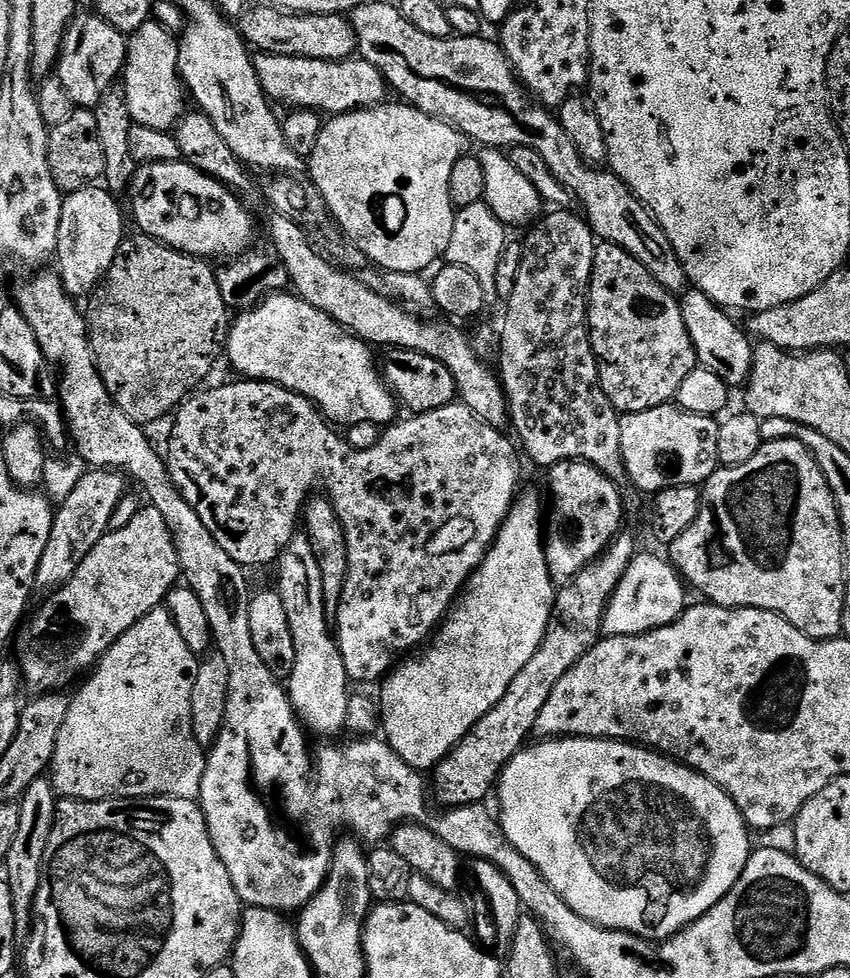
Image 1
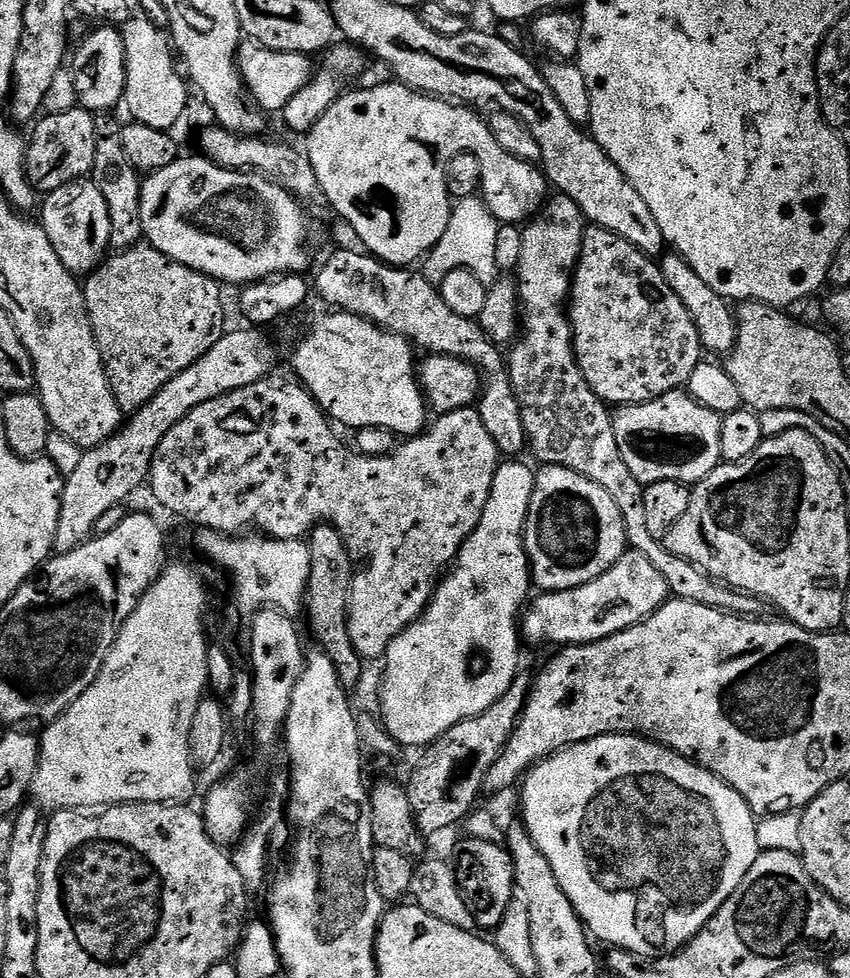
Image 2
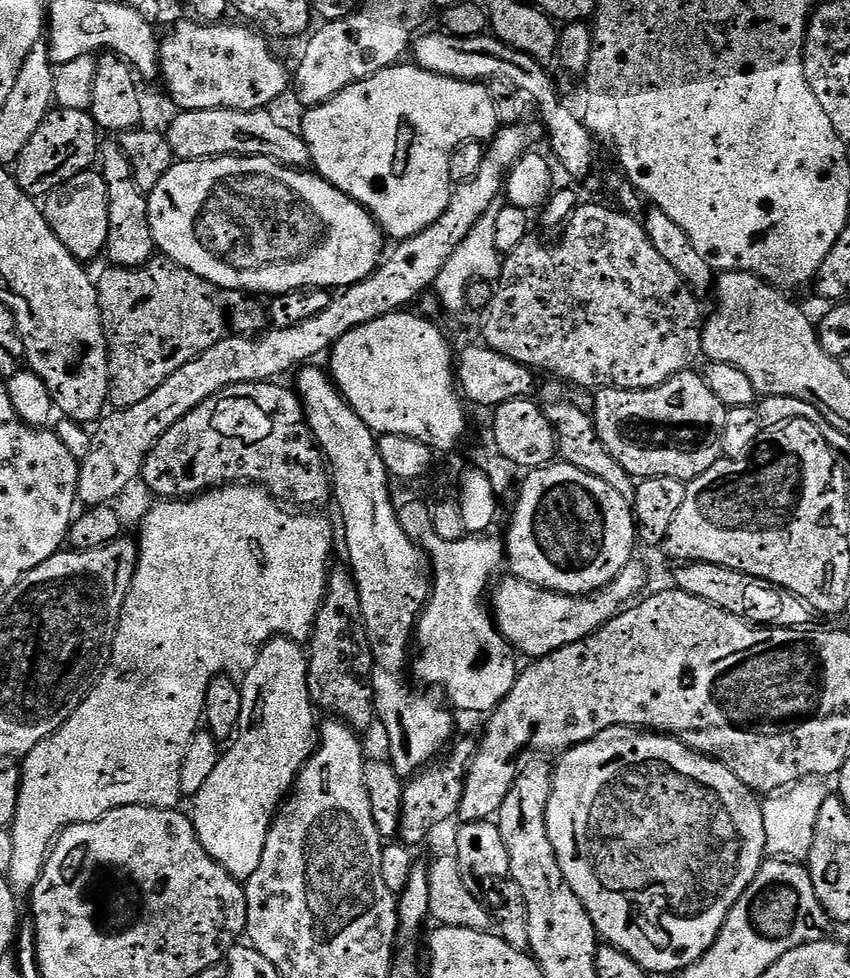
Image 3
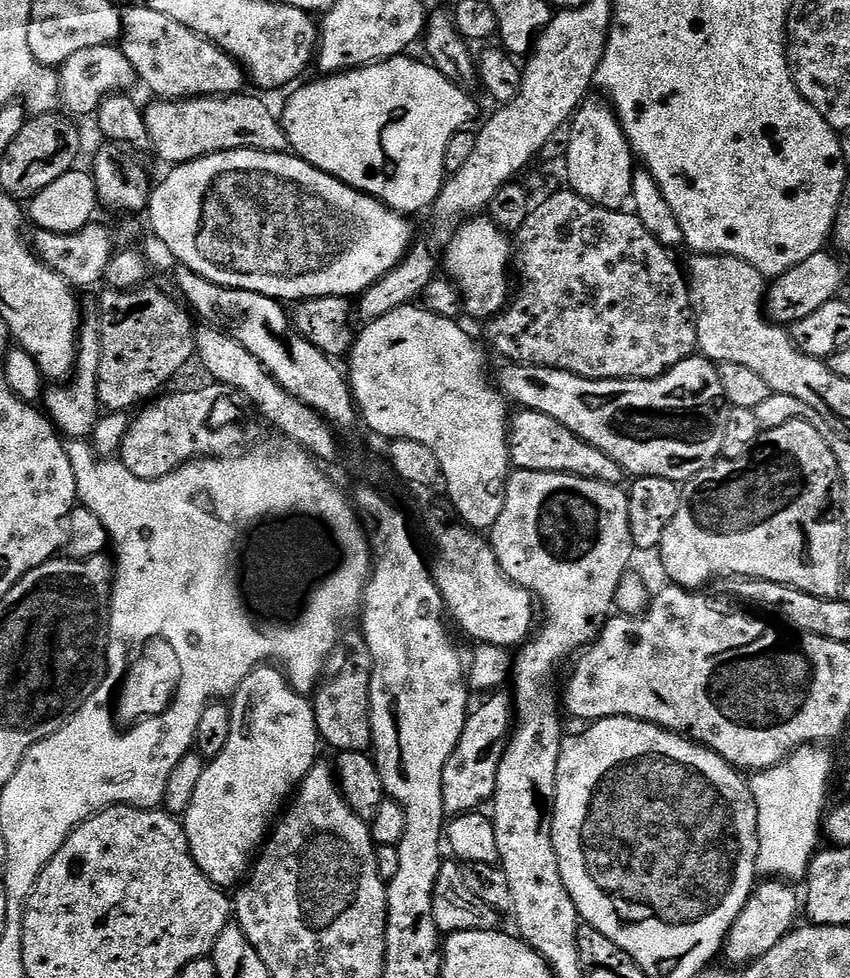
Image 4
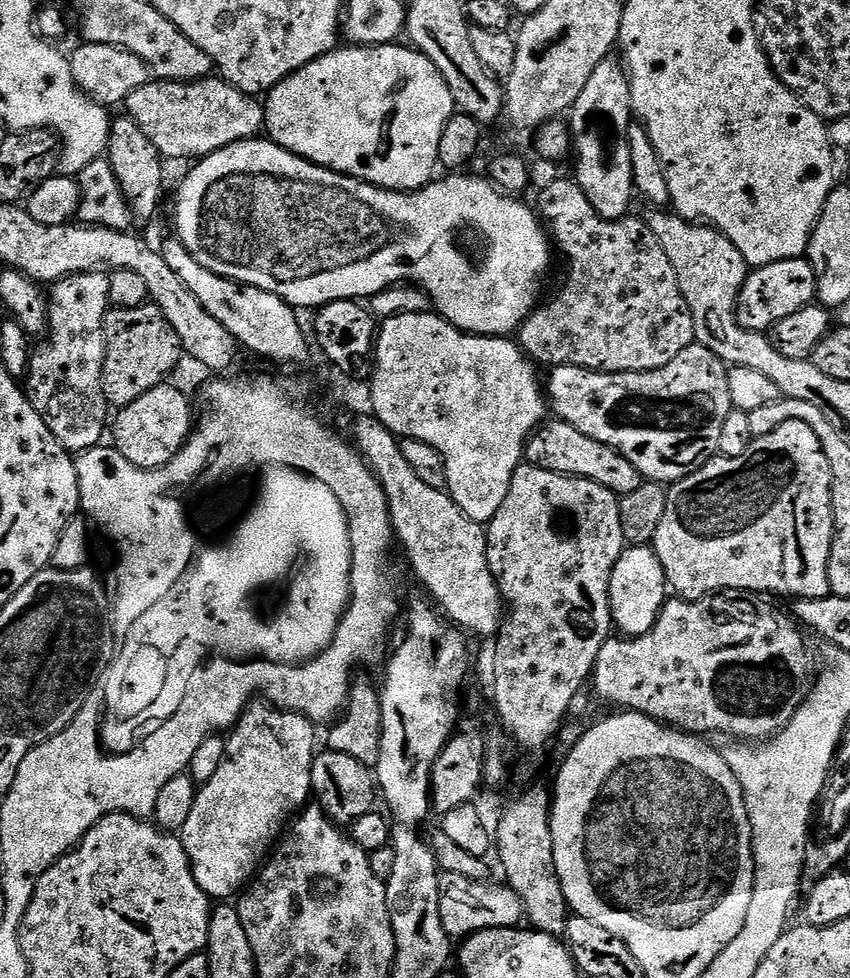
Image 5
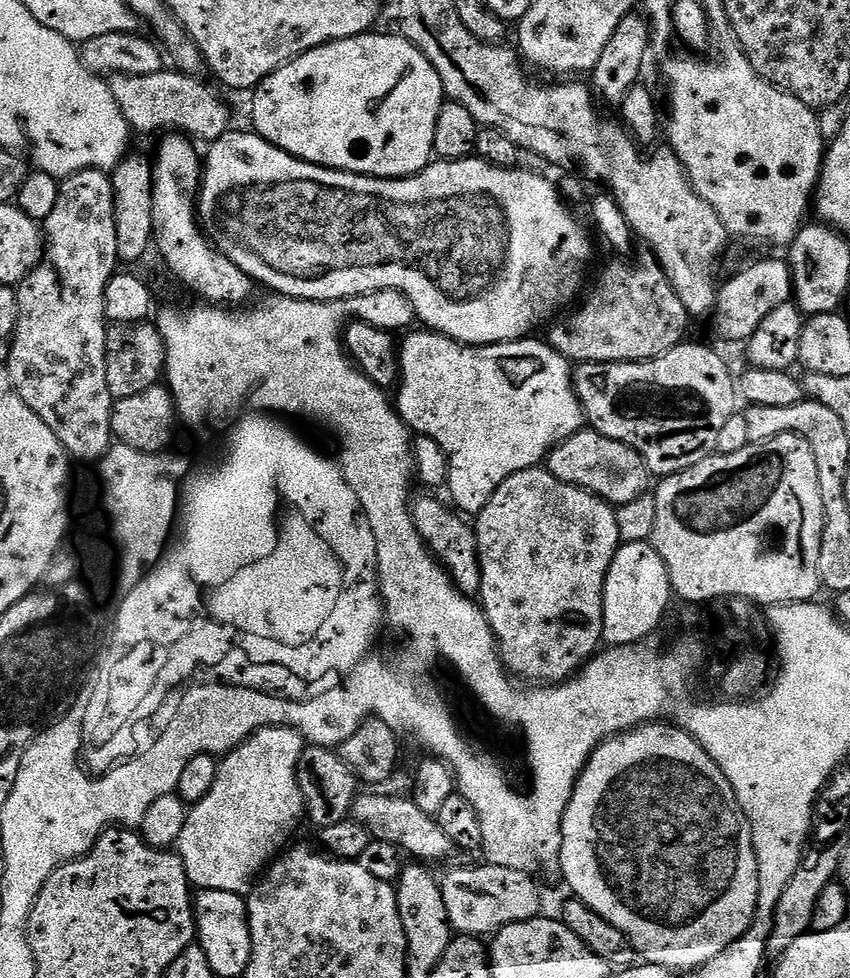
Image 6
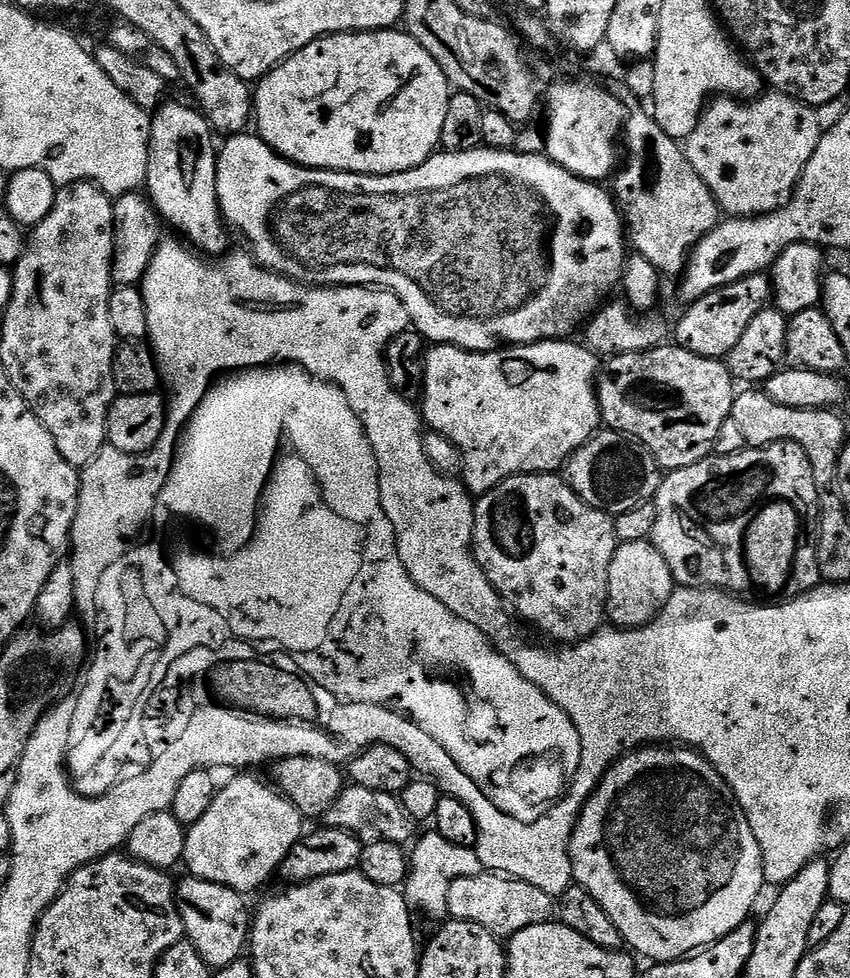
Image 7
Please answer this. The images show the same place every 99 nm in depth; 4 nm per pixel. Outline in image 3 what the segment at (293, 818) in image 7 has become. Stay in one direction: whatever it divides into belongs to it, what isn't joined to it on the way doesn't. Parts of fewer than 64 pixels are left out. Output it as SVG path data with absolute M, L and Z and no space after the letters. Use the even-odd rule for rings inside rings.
M287 636L267 640L260 647L250 670L243 673L240 693L242 718L236 727L236 734L223 749L218 766L214 766L214 774L206 778L202 790L198 790L191 801L190 815L198 842L202 842L206 854L210 854L210 858L214 858L234 879L246 882L258 870L262 850L266 850L268 830L280 805L291 793L297 773L304 768L304 763L312 756L312 750L318 743L318 712L308 693L308 657L305 649Z

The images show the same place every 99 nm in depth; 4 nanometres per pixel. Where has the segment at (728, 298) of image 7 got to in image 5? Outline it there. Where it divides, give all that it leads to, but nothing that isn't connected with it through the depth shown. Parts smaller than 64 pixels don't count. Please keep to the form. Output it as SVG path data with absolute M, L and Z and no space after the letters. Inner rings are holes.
M807 257L768 263L749 273L736 303L736 322L750 332L764 332L760 299L763 299L764 304L764 324L771 327L787 315L794 314L795 311L802 310L802 307L813 303L816 300L816 271L812 269Z

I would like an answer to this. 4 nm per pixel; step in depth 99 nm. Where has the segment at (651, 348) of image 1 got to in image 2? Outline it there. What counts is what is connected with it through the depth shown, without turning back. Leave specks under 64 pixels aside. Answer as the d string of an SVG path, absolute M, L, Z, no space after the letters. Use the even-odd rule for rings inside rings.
M585 227L580 261L572 277L570 297L572 321L572 348L590 390L609 406L645 404L662 394L670 394L687 385L694 366L702 363L702 349L698 330L682 306L682 298L670 290L666 278L662 278L659 263L638 246L618 238L605 228Z

